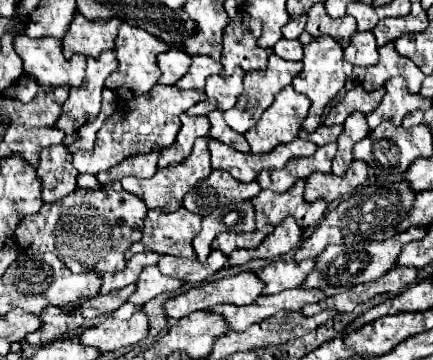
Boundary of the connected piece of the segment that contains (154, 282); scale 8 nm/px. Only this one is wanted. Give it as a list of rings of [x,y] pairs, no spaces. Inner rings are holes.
[[[146,267],[138,281],[136,281],[136,291],[128,297],[130,303],[134,305],[144,305],[146,301],[162,295],[162,293],[172,293],[182,287],[182,281],[176,281],[172,277],[166,277],[158,271],[158,267]]]

